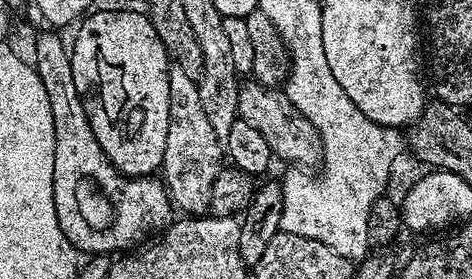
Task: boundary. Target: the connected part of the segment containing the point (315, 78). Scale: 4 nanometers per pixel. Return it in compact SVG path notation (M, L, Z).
M278 27L277 33L287 46L289 56L289 72L291 76L287 79L285 93L309 121L319 130L322 137L323 157L319 173L310 173L300 167L287 169L285 177L281 179L283 195L283 213L281 213L280 230L293 233L295 236L309 237L310 240L321 241L329 245L335 253L352 261L365 259L370 252L371 246L368 241L369 211L375 200L388 190L387 178L391 175L393 167L400 158L402 151L405 151L405 139L396 128L389 127L389 155L381 157L379 151L349 151L347 143L343 141L343 133L339 133L339 121L335 121L335 107L341 107L345 98L341 99L341 85L329 73L329 61L325 58L325 45L321 42L321 27Z

